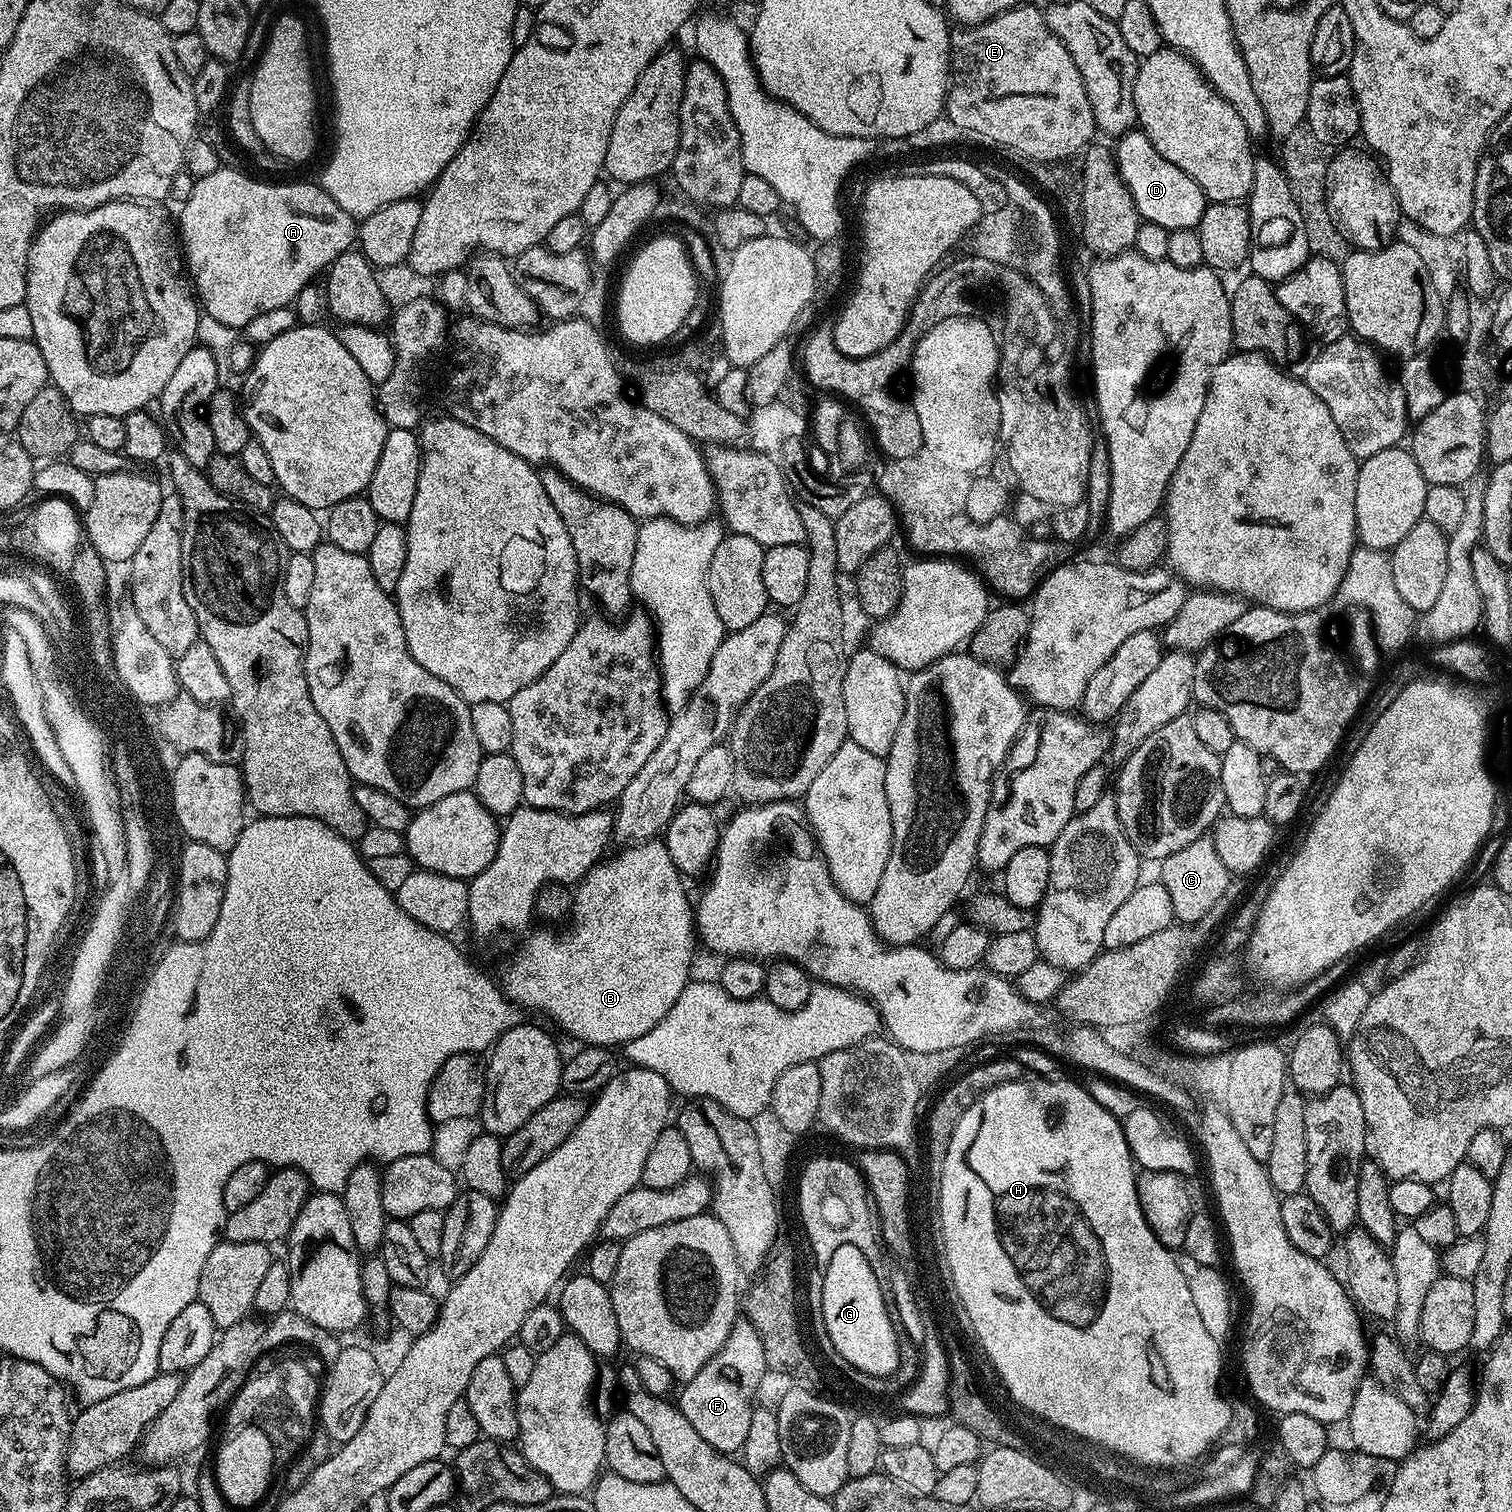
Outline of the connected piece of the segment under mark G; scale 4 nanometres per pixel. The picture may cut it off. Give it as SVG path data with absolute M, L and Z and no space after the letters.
M849 1244L833 1248L822 1273L821 1310L834 1349L868 1378L891 1377L900 1364L900 1342L886 1314L882 1281L874 1274L866 1254Z

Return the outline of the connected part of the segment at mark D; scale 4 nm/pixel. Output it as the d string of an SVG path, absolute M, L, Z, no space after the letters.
M1133 130L1115 141L1116 168L1120 171L1122 182L1130 190L1134 198L1134 206L1138 210L1141 221L1162 226L1168 232L1199 229L1200 219L1206 207L1204 191L1174 162L1166 162L1154 146L1150 146L1150 138L1139 130Z

